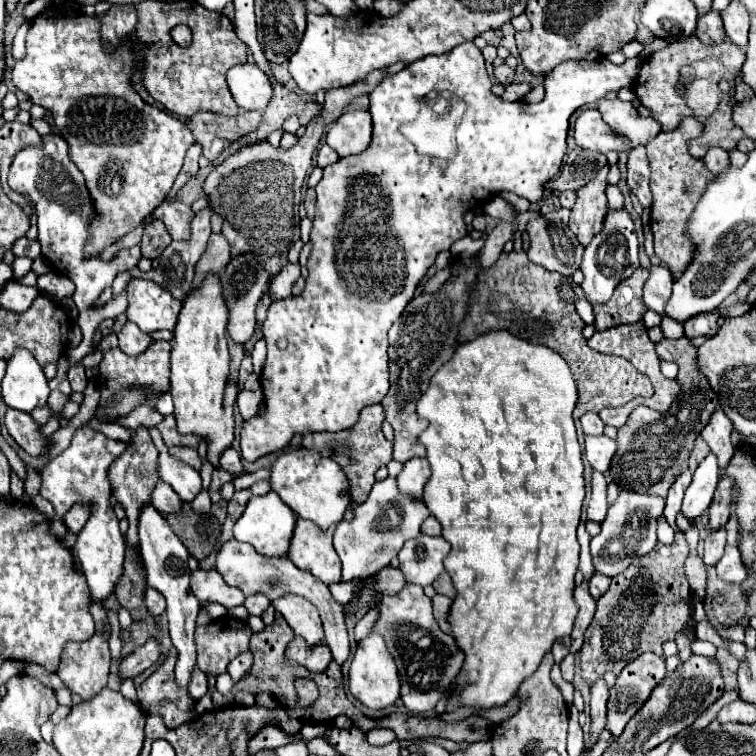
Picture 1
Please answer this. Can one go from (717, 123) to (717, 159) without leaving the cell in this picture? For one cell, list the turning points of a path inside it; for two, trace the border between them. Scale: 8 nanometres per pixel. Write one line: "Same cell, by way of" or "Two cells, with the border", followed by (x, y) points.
Two cells, with the border (703, 160), (705, 157), (707, 157), (707, 153), (715, 147), (727, 150), (729, 153)

